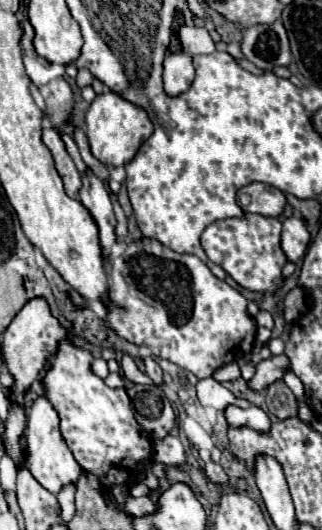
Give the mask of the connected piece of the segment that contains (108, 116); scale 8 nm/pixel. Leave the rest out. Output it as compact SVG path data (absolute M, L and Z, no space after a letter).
M115 92L97 94L89 106L85 122L87 122L87 138L91 144L91 152L99 162L111 166L125 166L135 156L139 146L153 134L153 122L149 114L141 106L125 100Z

